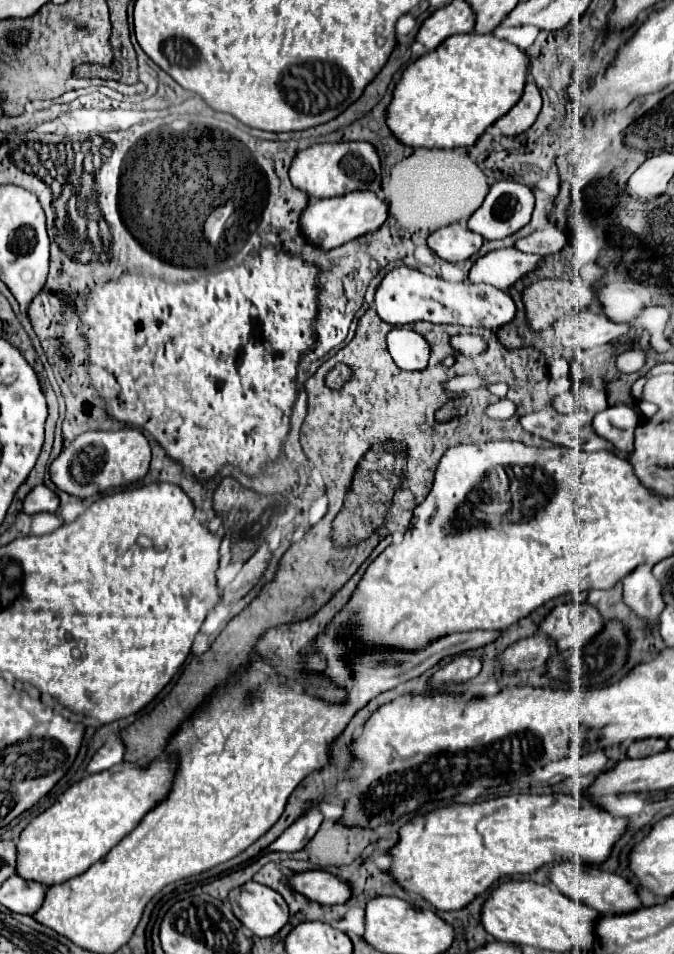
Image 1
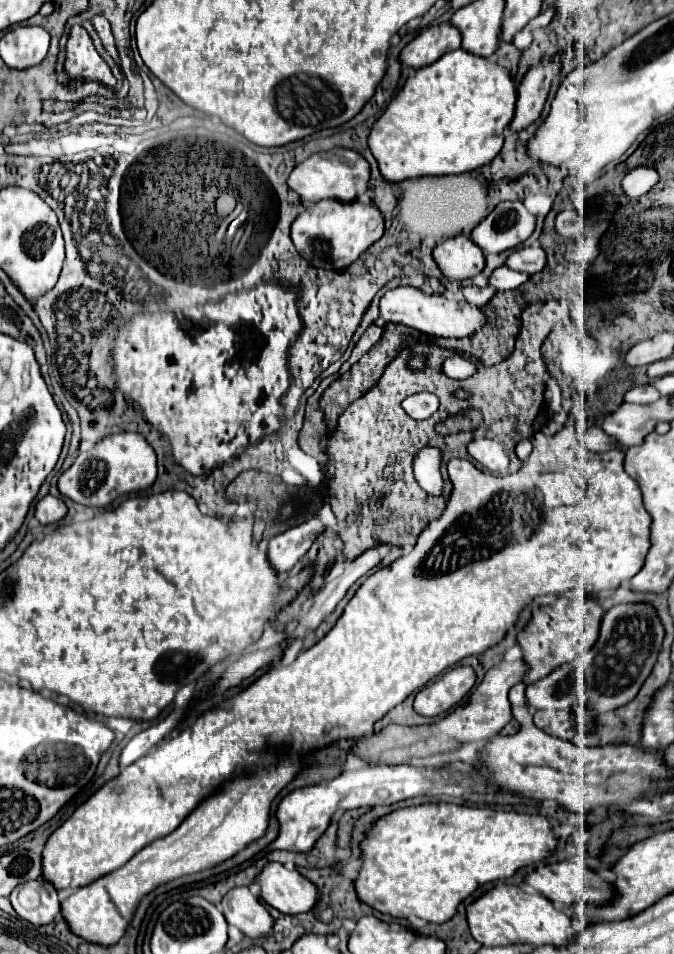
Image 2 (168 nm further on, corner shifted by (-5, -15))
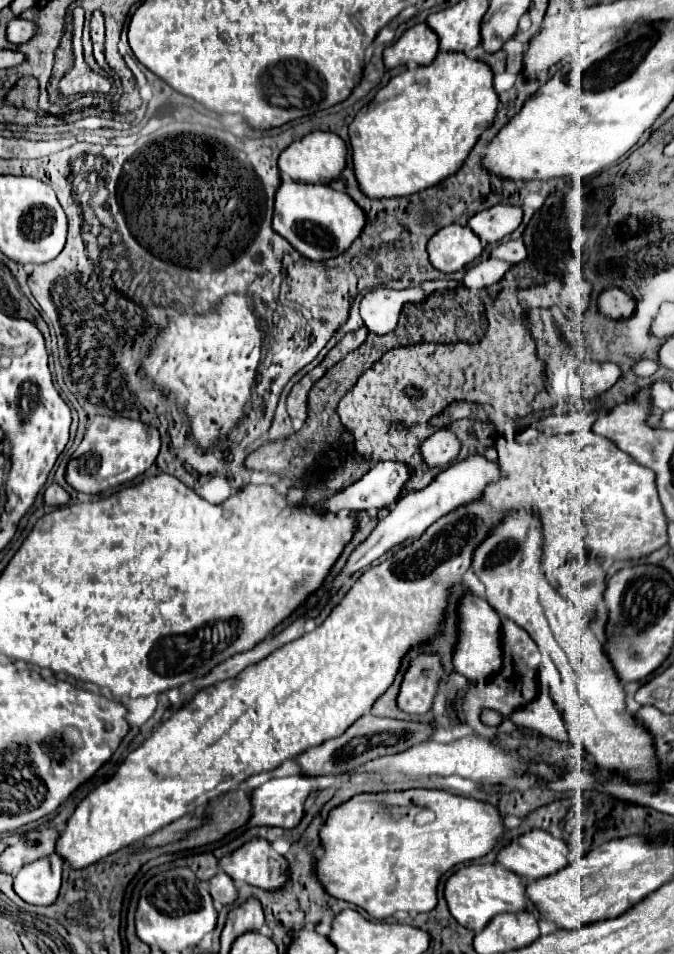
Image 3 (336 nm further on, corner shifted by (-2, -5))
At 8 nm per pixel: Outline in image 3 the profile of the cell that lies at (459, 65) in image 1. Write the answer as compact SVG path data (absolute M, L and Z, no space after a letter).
M438 52L432 64L416 66L394 76L376 98L364 106L350 124L354 174L362 192L370 198L394 198L422 192L456 174L470 156L480 134L494 124L500 98L494 92L492 68L460 52Z

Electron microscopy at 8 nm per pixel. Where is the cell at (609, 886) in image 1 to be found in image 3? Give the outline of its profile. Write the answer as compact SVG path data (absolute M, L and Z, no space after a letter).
M532 830L502 848L498 862L518 876L540 880L568 866L568 854L570 848L564 840L554 838L546 830Z

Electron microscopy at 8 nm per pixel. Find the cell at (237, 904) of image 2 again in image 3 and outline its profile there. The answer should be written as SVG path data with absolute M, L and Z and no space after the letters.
M218 872L210 880L210 894L222 906L230 906L230 904L234 904L238 900L238 890L236 890L232 878L228 878L228 874L224 874L224 872Z

